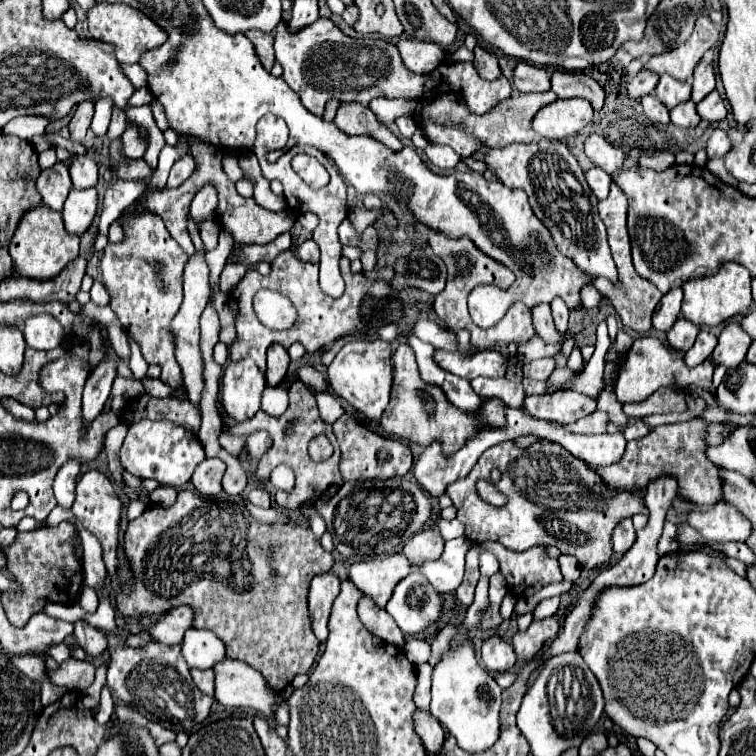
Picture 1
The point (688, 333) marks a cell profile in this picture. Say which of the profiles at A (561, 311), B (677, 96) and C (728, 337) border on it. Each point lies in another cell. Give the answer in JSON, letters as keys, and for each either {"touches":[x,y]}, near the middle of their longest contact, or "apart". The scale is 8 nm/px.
{"A":"apart","B":"apart","C":"apart"}

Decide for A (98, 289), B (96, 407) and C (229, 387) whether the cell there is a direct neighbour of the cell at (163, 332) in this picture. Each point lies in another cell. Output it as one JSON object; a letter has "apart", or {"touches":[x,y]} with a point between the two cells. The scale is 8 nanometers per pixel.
{"A":{"touches":[107,291]},"B":"apart","C":"apart"}

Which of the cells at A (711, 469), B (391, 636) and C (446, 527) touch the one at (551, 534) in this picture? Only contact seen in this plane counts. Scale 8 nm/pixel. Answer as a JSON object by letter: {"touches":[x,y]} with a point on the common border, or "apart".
{"A":{"touches":[611,485]},"B":"apart","C":{"touches":[463,526]}}

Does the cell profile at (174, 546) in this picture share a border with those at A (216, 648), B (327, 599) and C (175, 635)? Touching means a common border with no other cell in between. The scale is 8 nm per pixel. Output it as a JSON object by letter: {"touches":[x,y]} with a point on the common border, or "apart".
{"A":{"touches":[215,634]},"B":{"touches":[308,608]},"C":{"touches":[184,604]}}

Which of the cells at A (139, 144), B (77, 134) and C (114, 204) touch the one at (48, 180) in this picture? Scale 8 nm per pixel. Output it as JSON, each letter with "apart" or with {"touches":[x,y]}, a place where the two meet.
{"A":"apart","B":"apart","C":"apart"}

